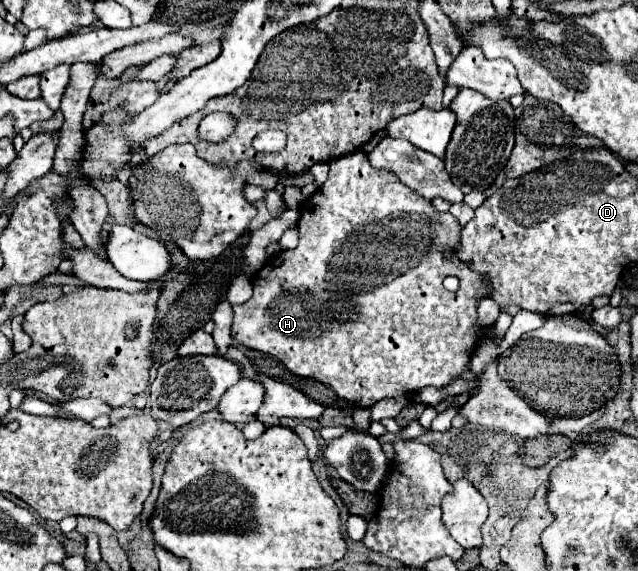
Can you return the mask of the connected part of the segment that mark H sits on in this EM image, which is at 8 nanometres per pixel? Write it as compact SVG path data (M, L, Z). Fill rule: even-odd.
M363 152L347 154L329 164L329 178L325 184L319 186L319 190L305 200L301 208L301 218L299 218L299 246L293 250L283 250L267 260L267 264L261 268L253 282L253 296L243 302L233 306L235 318L231 326L231 336L239 342L245 344L247 348L261 350L265 354L271 354L279 362L285 364L285 368L297 376L303 378L313 378L329 388L333 392L347 400L353 402L361 408L371 408L375 402L383 398L413 398L421 388L433 386L433 388L447 388L453 384L457 378L463 378L467 372L467 366L471 362L471 354L477 348L479 340L479 322L477 322L477 304L481 298L489 298L491 284L487 276L481 276L479 272L473 272L469 262L463 262L457 256L457 246L461 238L461 224L451 212L437 212L429 200L423 196L417 196L411 188L401 184L393 172L387 170L377 170L369 164L367 156ZM445 276L457 276L459 278L459 290L449 292L443 286Z

